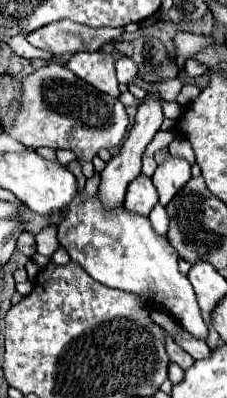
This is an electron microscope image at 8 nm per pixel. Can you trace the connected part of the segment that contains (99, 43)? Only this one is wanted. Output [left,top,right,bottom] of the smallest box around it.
[27,20,125,58]

